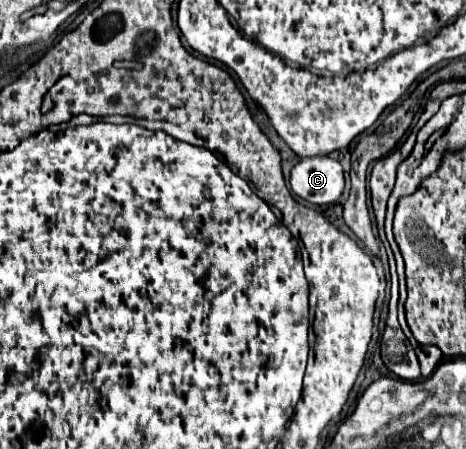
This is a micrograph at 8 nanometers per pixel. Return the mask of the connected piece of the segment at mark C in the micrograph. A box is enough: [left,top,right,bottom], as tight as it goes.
[291,157,343,205]

